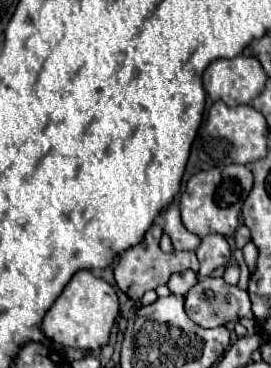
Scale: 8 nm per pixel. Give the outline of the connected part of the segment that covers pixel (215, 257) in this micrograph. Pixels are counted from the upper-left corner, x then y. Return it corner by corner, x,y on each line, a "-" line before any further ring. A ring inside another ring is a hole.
216,233
206,235
202,239
200,247
196,249
196,255
198,255
198,261
200,261
200,271
198,271
200,277
210,275
220,265
228,265
230,259
232,259
232,251
230,251
226,237
216,235

